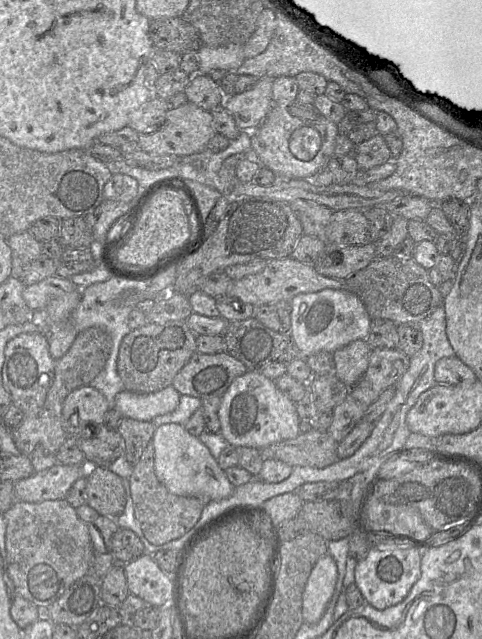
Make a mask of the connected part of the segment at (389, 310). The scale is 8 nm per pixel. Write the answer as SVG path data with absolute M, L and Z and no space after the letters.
M375 259L367 267L344 280L346 291L355 294L362 301L371 320L390 320L397 325L418 324L443 304L438 289L430 281L428 270L414 259Z

